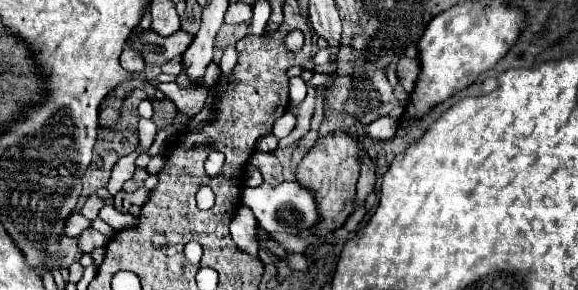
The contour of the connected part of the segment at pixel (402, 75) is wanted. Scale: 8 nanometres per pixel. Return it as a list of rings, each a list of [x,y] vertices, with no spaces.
[[[403,56],[397,64],[397,76],[399,76],[399,82],[403,84],[405,92],[411,94],[415,90],[415,82],[417,82],[417,76],[421,72],[421,66],[419,66],[419,60],[417,58],[407,58]]]

